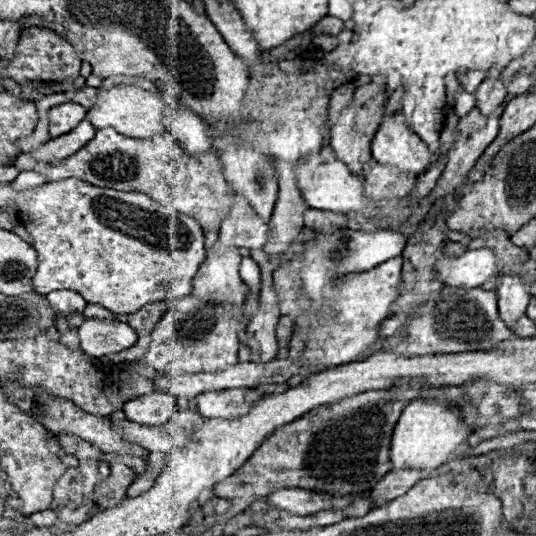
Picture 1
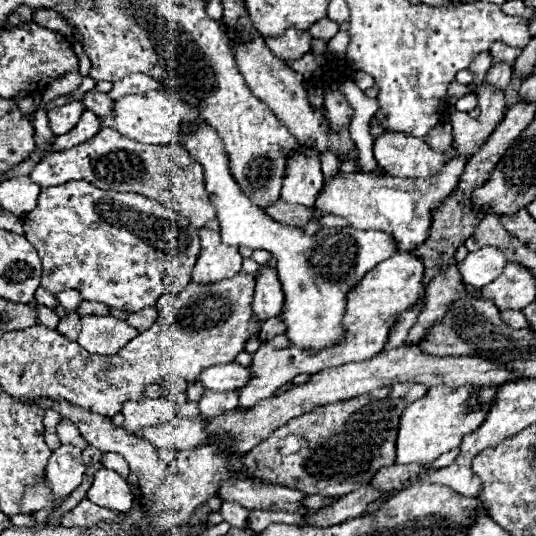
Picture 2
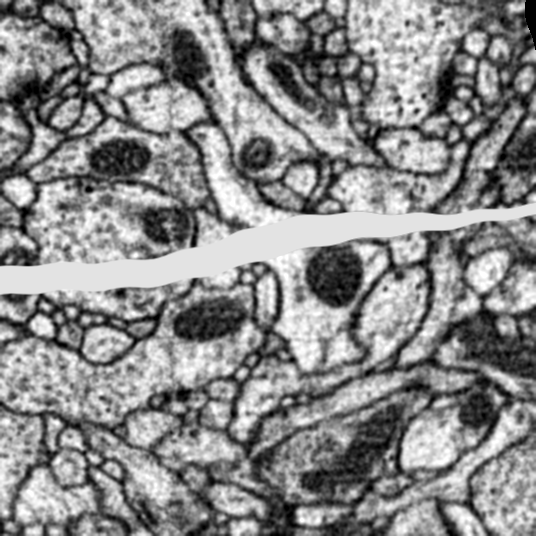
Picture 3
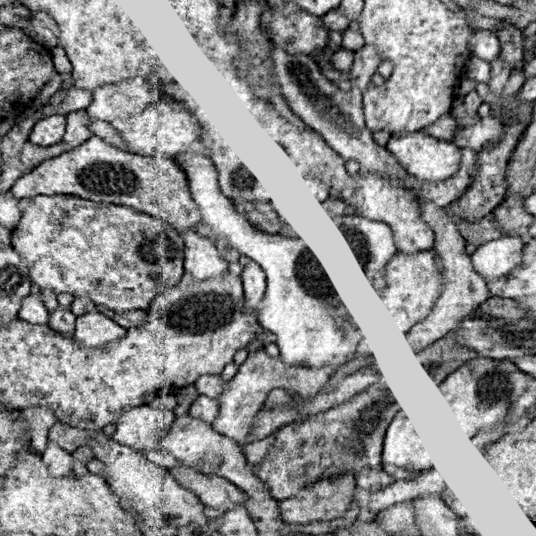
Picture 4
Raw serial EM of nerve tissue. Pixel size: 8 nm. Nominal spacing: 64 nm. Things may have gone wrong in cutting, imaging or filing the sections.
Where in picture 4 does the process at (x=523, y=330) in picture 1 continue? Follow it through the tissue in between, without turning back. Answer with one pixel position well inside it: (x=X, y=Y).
(x=500, y=308)

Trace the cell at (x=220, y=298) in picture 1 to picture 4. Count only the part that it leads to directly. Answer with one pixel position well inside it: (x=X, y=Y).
(x=201, y=260)

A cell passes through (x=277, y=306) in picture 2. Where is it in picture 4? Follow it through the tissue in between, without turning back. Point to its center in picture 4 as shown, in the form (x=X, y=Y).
(x=255, y=282)

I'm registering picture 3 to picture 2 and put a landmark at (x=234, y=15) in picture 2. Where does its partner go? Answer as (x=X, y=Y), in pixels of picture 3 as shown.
(x=233, y=3)

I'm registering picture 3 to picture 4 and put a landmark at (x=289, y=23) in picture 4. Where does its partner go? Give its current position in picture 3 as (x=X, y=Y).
(x=271, y=25)

